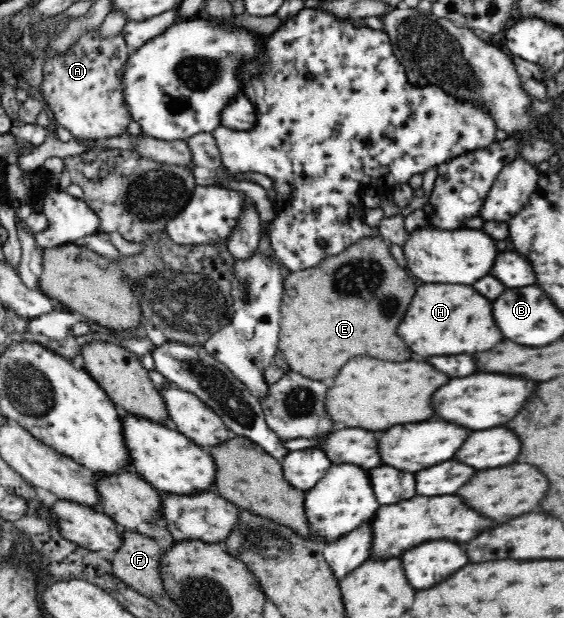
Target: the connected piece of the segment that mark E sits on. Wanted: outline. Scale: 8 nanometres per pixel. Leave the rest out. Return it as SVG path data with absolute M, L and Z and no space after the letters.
M366 236L316 267L285 277L277 349L282 349L292 371L314 379L336 377L356 355L390 359L398 351L398 361L408 361L414 353L396 335L396 329L398 303L402 319L412 295L414 281L392 257L388 241L382 236Z

